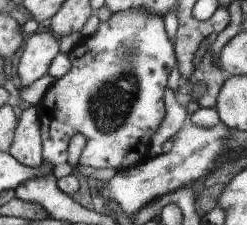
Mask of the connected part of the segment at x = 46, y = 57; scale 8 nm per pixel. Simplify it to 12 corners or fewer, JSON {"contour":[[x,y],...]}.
{"contour":[[50,31],[28,35],[16,71],[22,87],[59,53]]}

